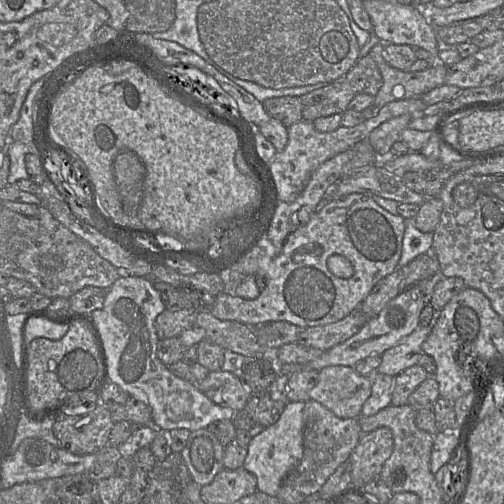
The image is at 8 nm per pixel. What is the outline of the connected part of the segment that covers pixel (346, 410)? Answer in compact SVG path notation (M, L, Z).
M327 366L318 372L318 382L309 392L309 399L321 403L339 418L358 419L372 391L372 377L360 375L354 367Z

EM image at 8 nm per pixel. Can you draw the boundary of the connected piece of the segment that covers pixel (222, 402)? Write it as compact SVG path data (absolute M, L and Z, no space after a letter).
M223 370L210 372L195 386L213 403L235 412L243 410L252 397L250 388L238 375Z

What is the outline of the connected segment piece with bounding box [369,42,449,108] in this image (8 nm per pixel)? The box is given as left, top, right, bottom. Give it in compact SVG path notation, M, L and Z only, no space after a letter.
M384 42L376 44L369 55L376 62L383 85L375 95L374 105L382 108L384 105L402 99L421 97L430 90L443 85L449 67L439 58L436 65L417 72L405 72L390 66L383 58Z

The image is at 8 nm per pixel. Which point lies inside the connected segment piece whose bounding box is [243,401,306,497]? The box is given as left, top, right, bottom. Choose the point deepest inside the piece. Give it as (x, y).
(272, 454)

